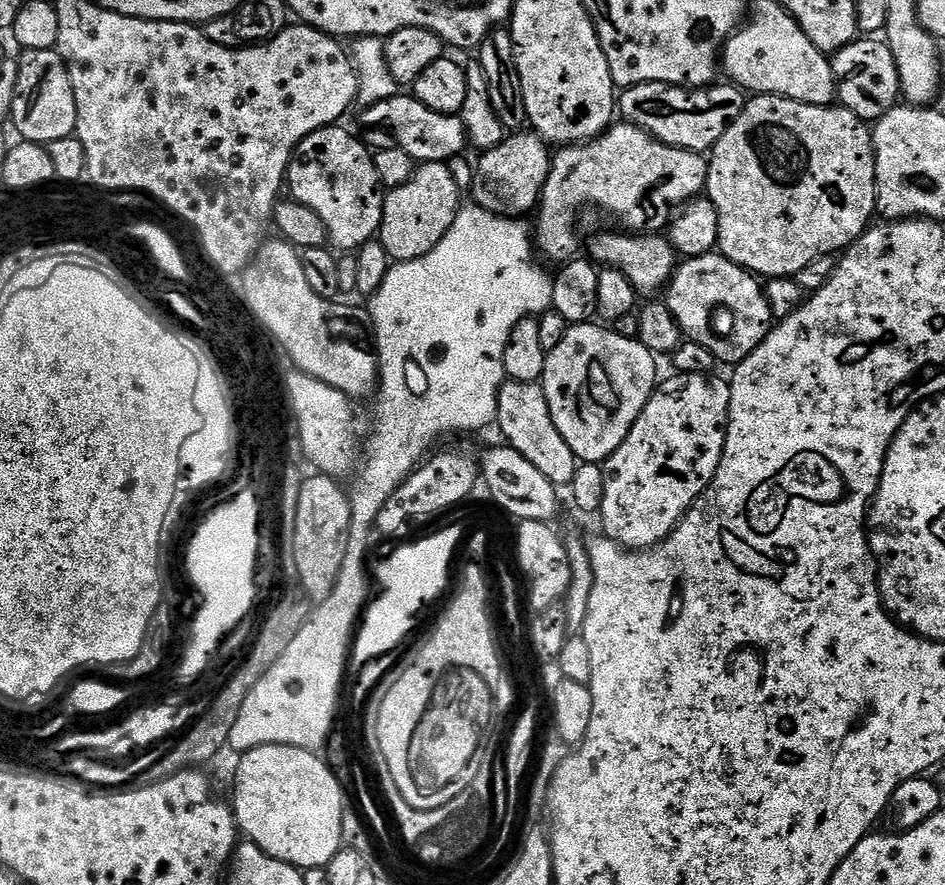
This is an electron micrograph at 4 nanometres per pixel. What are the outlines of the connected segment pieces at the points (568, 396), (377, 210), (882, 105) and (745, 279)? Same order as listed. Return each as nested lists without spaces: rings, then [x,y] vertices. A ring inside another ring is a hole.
[[[596,322],[569,327],[566,338],[562,338],[562,342],[558,342],[558,346],[554,346],[554,350],[548,353],[542,383],[546,402],[550,406],[550,418],[554,418],[558,434],[566,438],[566,446],[574,450],[577,461],[603,465],[604,461],[612,457],[614,450],[622,446],[638,414],[642,414],[646,402],[658,387],[656,364],[657,357],[646,350],[646,346],[642,346],[639,340],[622,338],[622,334],[612,331],[611,327]]]
[[[344,126],[319,128],[298,145],[288,164],[286,188],[292,191],[291,199],[322,218],[329,241],[341,253],[352,254],[379,233],[384,196],[368,145],[359,135],[351,136],[340,127]]]
[[[857,38],[831,57],[836,95],[846,110],[865,122],[883,118],[901,99],[898,66],[887,43],[880,38]]]
[[[719,254],[685,259],[668,282],[666,303],[681,333],[706,346],[721,365],[742,363],[774,327],[761,281]]]

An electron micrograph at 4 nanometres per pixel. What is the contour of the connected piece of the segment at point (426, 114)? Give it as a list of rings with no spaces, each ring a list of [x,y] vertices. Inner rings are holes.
[[[397,94],[382,102],[374,102],[363,109],[360,120],[365,129],[386,130],[396,139],[396,147],[406,150],[410,158],[420,164],[442,164],[465,155],[464,148],[469,147],[466,126],[459,115],[447,116],[430,111],[411,94]]]

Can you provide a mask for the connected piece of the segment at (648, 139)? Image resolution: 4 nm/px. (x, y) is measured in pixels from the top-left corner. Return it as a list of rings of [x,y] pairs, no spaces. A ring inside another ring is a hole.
[[[627,122],[613,123],[596,139],[585,140],[583,144],[569,144],[557,152],[560,153],[552,156],[552,168],[540,195],[540,217],[536,220],[536,228],[534,224],[534,244],[543,259],[545,256],[548,260],[567,262],[577,255],[576,215],[587,204],[609,212],[620,223],[617,225],[623,226],[629,233],[660,234],[671,225],[674,210],[697,199],[708,183],[708,160],[701,153],[663,144],[650,133]]]

